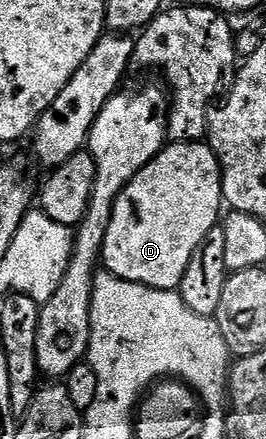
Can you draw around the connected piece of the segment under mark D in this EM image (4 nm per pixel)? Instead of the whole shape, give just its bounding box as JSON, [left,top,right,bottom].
[102,142,224,292]

